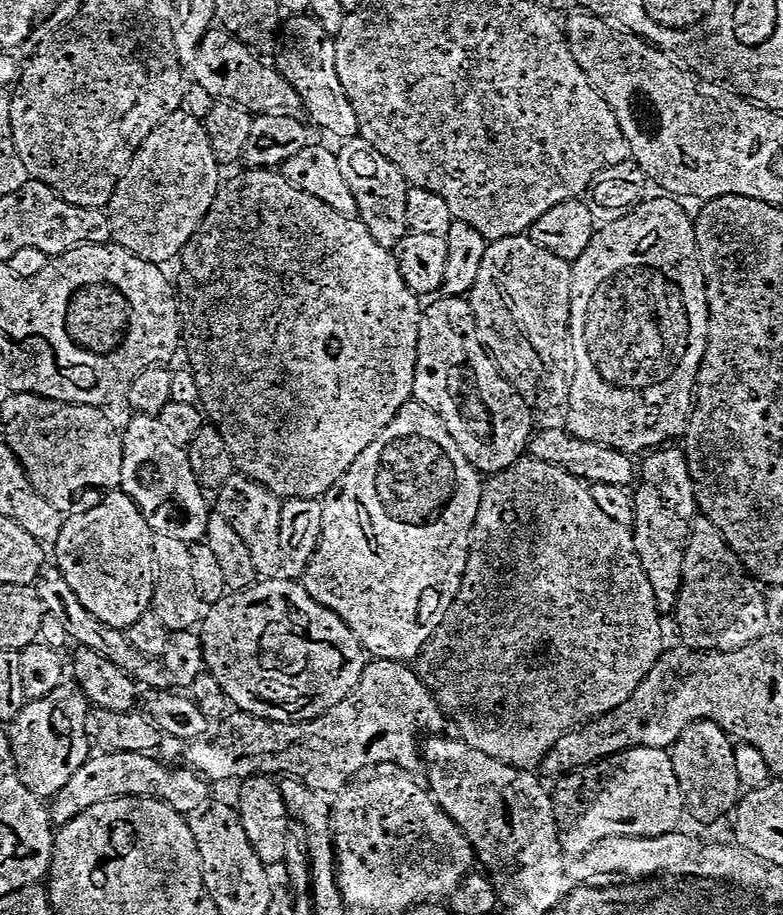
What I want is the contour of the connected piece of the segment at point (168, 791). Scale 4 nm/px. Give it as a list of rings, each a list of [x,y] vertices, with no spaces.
[[[101,751],[67,782],[59,792],[48,816],[51,821],[60,822],[70,817],[80,806],[85,806],[86,802],[128,791],[152,794],[163,801],[169,809],[180,814],[185,811],[186,806],[206,793],[208,786],[204,783],[206,782],[203,777],[158,763],[143,752]]]

